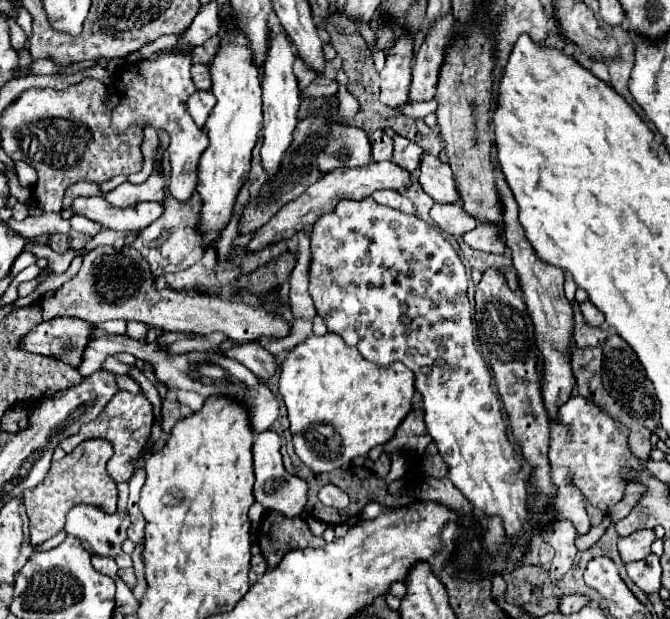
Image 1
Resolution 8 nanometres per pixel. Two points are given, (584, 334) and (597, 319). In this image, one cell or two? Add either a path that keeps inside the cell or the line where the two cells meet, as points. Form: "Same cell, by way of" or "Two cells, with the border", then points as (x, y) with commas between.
Two cells, with the border (580, 305), (581, 314), (583, 315), (584, 321), (586, 323), (589, 323), (591, 326), (601, 327)

